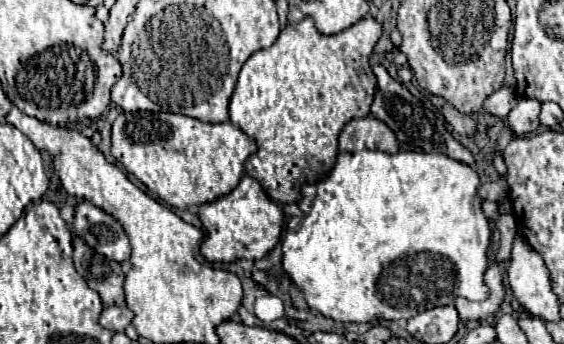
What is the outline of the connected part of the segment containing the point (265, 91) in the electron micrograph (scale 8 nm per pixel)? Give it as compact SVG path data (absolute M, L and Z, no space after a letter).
M371 16L333 36L319 34L313 20L305 18L299 24L287 24L271 48L255 52L243 64L237 88L231 96L229 116L231 124L253 138L259 148L257 154L245 162L245 174L259 180L263 190L277 204L299 202L305 184L317 184L327 178L337 160L337 136L343 126L353 118L369 116L375 94L375 74L371 72L369 56L379 36L381 26Z

